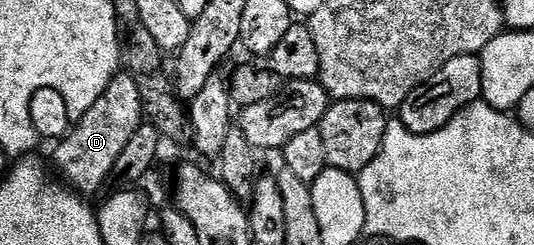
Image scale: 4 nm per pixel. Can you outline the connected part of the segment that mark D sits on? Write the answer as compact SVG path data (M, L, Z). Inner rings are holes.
M121 70L111 78L107 90L99 94L99 102L83 114L70 127L68 134L62 140L56 141L53 160L57 163L60 179L68 187L81 194L97 192L108 185L111 170L115 170L115 161L127 147L127 142L135 135L135 130L143 123L145 111L139 98L139 86L135 86L135 78Z

